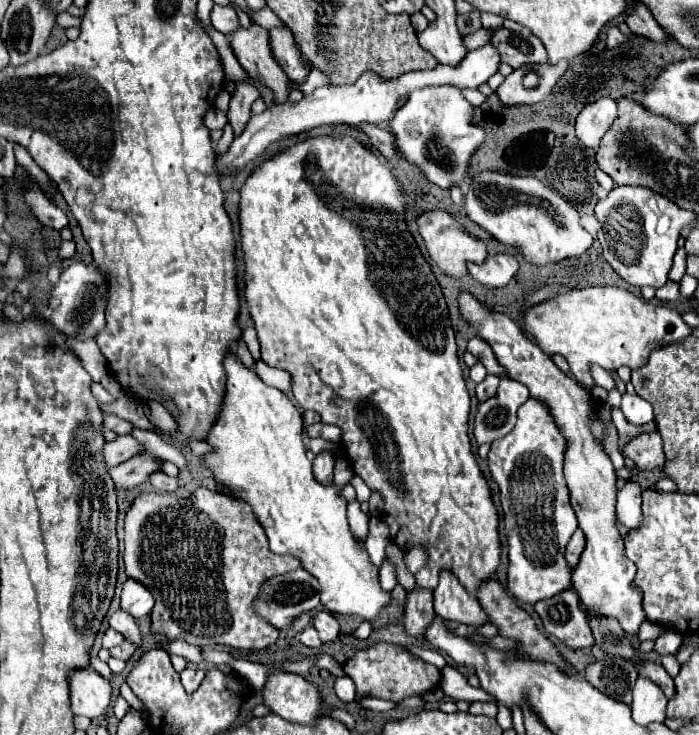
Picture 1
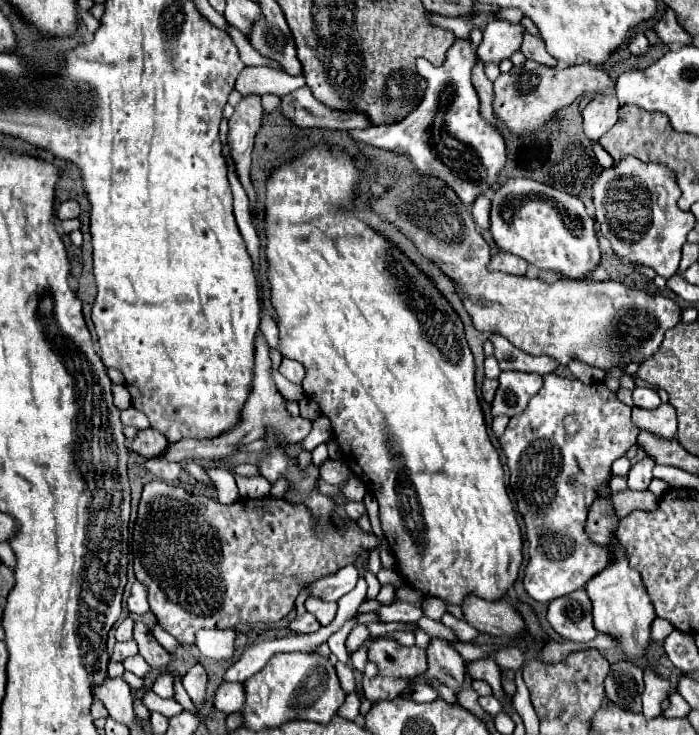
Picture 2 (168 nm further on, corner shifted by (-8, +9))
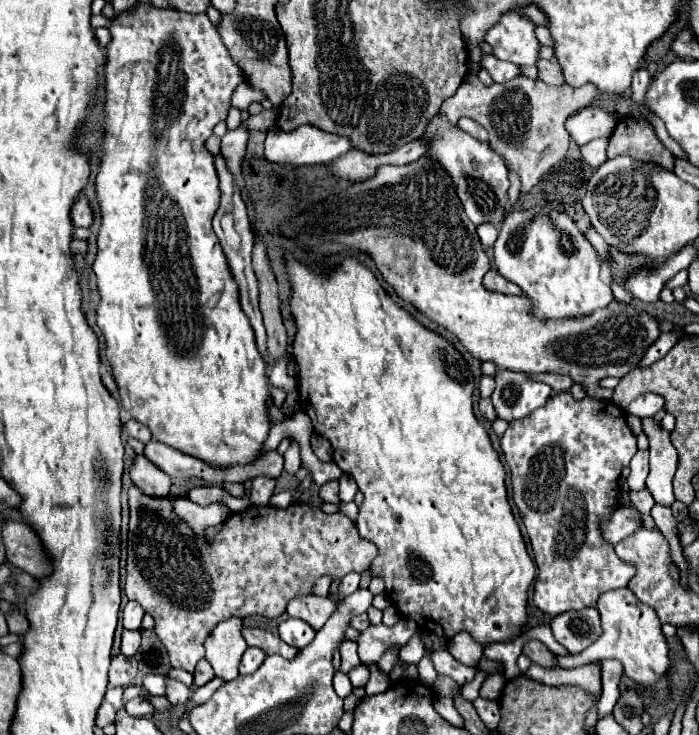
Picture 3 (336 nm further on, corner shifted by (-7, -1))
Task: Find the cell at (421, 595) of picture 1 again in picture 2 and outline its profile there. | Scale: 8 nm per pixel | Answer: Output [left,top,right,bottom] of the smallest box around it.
[415,638,465,692]

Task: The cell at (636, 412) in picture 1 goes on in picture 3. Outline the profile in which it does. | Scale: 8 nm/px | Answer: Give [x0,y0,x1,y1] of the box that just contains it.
[626,394,664,418]

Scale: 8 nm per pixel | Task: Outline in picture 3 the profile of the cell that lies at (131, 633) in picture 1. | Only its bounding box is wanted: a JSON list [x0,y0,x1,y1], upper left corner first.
[164,676,190,704]

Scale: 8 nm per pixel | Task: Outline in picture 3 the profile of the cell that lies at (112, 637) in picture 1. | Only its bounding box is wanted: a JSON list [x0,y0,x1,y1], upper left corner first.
[122,630,140,656]

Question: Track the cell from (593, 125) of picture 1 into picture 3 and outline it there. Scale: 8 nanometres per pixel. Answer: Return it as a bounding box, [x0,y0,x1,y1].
[566,106,616,146]

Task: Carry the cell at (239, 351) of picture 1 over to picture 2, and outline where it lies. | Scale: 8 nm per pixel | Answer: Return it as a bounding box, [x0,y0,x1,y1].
[273,370,305,402]

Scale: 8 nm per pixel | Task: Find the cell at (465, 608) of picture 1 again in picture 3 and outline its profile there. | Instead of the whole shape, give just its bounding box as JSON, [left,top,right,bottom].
[522,640,554,666]

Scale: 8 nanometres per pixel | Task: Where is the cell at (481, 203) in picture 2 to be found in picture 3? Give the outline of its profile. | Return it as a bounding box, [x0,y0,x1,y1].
[478,224,498,250]

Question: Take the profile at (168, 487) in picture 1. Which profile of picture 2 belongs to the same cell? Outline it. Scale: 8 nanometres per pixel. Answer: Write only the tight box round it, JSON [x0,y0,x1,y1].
[145,458,181,482]

